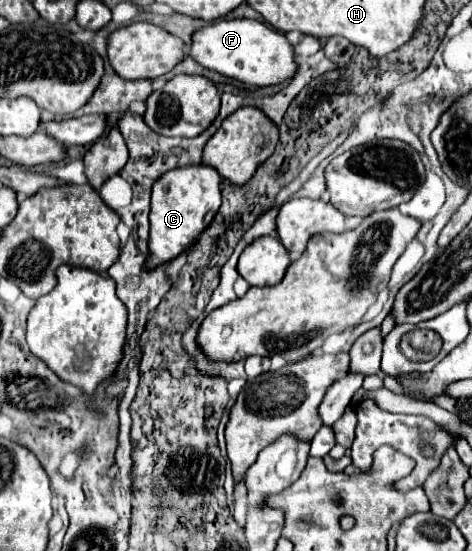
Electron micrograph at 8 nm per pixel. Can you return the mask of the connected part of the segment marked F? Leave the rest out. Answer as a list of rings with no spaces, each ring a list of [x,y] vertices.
[[[250,18],[220,20],[206,28],[200,28],[192,36],[190,56],[204,68],[216,70],[224,76],[236,78],[248,86],[270,86],[282,84],[296,72],[294,46],[284,34]]]

